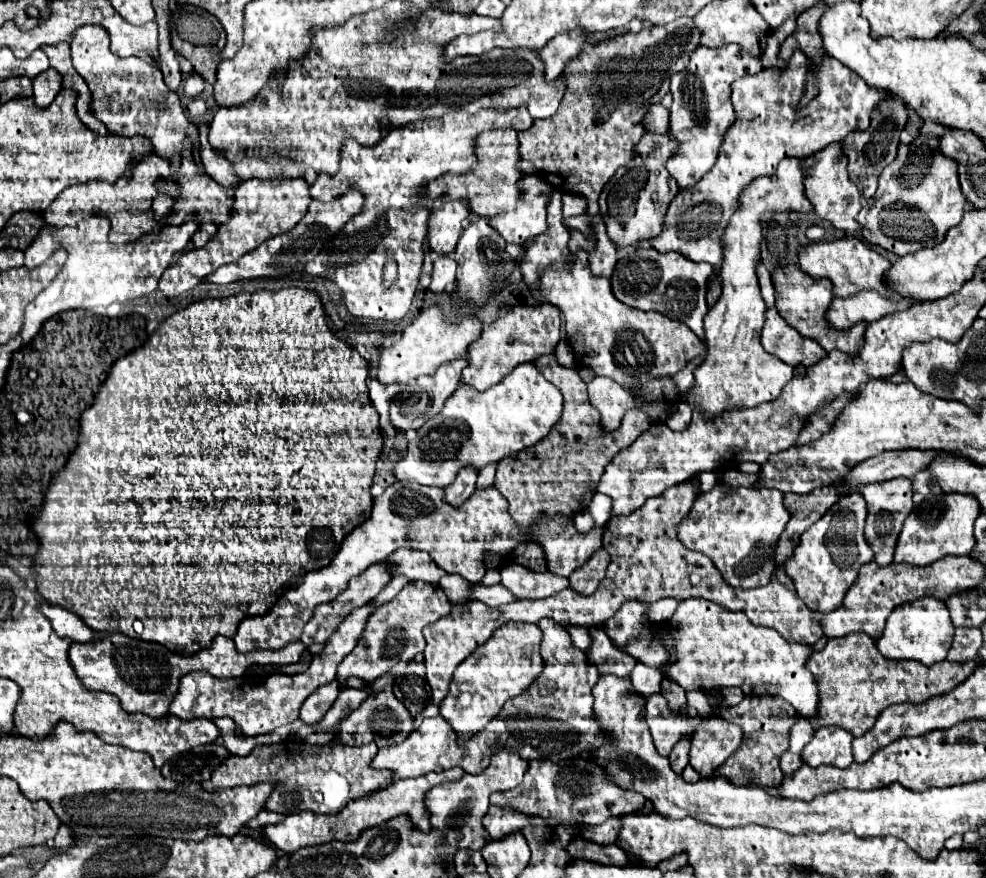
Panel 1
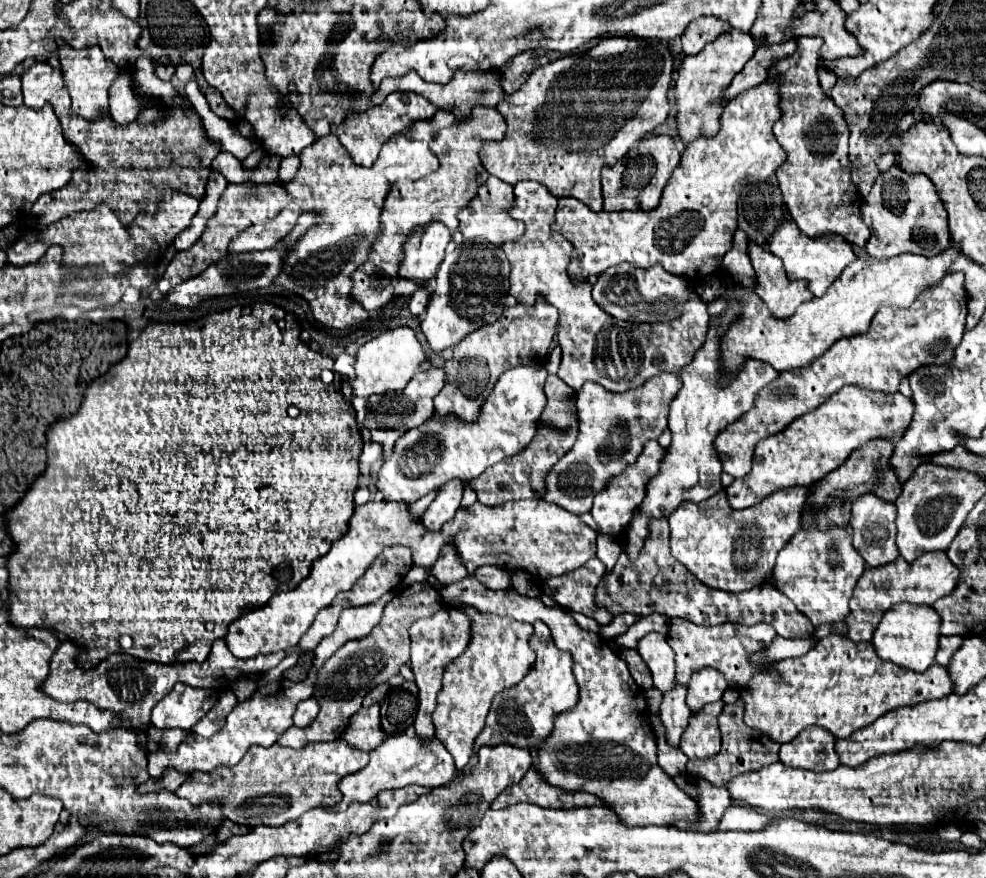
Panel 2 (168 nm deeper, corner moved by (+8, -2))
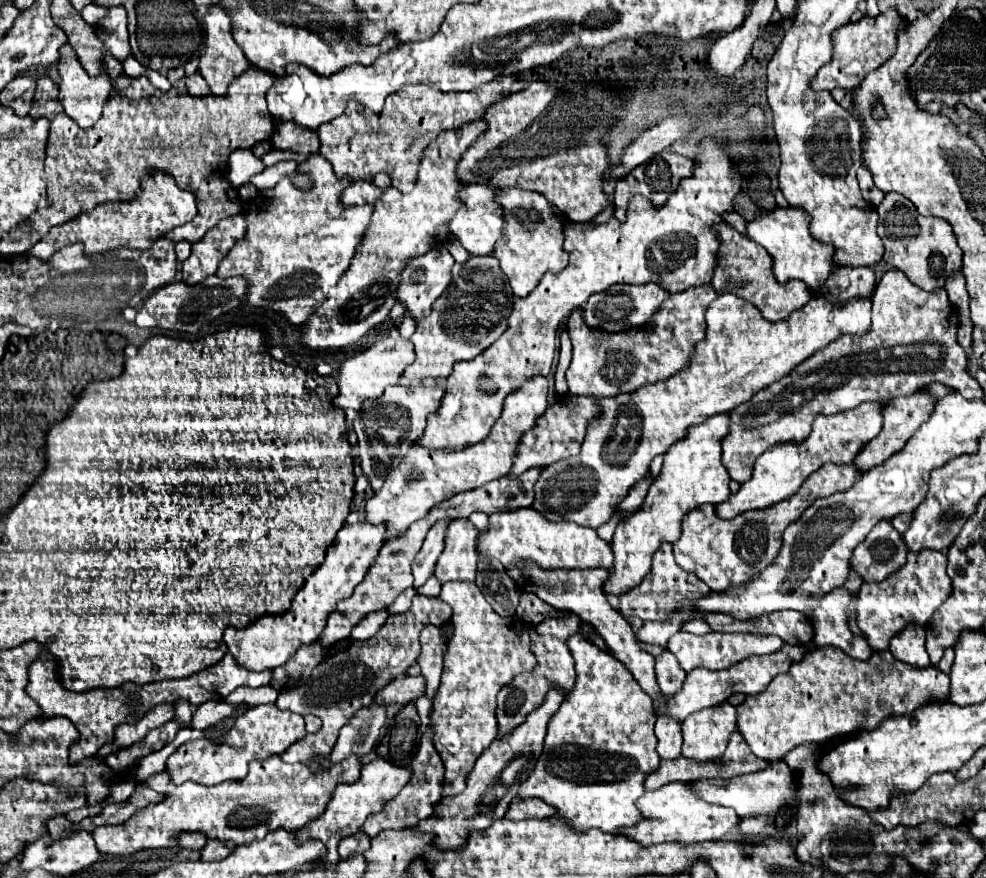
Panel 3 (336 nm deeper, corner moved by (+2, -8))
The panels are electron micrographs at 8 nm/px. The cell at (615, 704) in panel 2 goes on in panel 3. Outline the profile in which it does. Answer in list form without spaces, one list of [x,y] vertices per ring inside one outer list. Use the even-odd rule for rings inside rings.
[[[580,633],[570,637],[568,643],[572,657],[576,661],[576,683],[558,713],[548,723],[544,751],[538,759],[534,771],[520,783],[518,799],[542,799],[544,803],[556,809],[550,819],[556,823],[566,819],[572,831],[586,831],[598,827],[606,833],[614,833],[620,827],[632,827],[642,819],[640,811],[634,805],[634,799],[644,793],[644,779],[654,767],[658,767],[658,753],[656,753],[656,711],[652,707],[652,699],[640,691],[638,683],[622,663],[618,663],[612,655],[600,651],[596,645],[588,643]]]

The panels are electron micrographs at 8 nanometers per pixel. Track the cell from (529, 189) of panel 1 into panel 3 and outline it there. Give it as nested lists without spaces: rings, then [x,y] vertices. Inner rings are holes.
[[[470,185],[460,191],[462,207],[450,221],[450,233],[462,243],[462,247],[470,255],[490,255],[494,251],[494,243],[498,235],[502,235],[502,227],[506,225],[502,219],[502,207],[494,203],[494,189],[486,185]]]

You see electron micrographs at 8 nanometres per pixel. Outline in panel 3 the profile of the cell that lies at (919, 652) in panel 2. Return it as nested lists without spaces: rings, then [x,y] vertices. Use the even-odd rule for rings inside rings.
[[[906,627],[902,635],[896,635],[890,641],[890,653],[902,663],[926,669],[930,667],[930,659],[928,659],[924,641],[926,641],[924,627],[910,627],[910,629]]]

